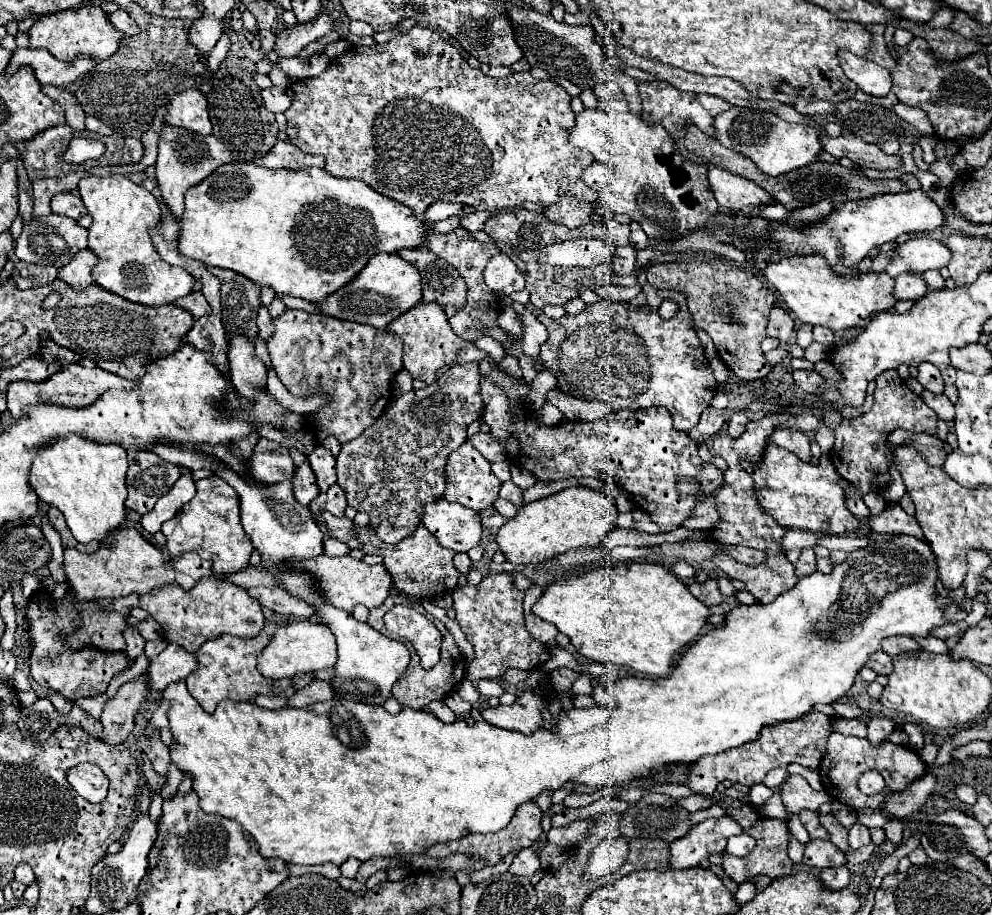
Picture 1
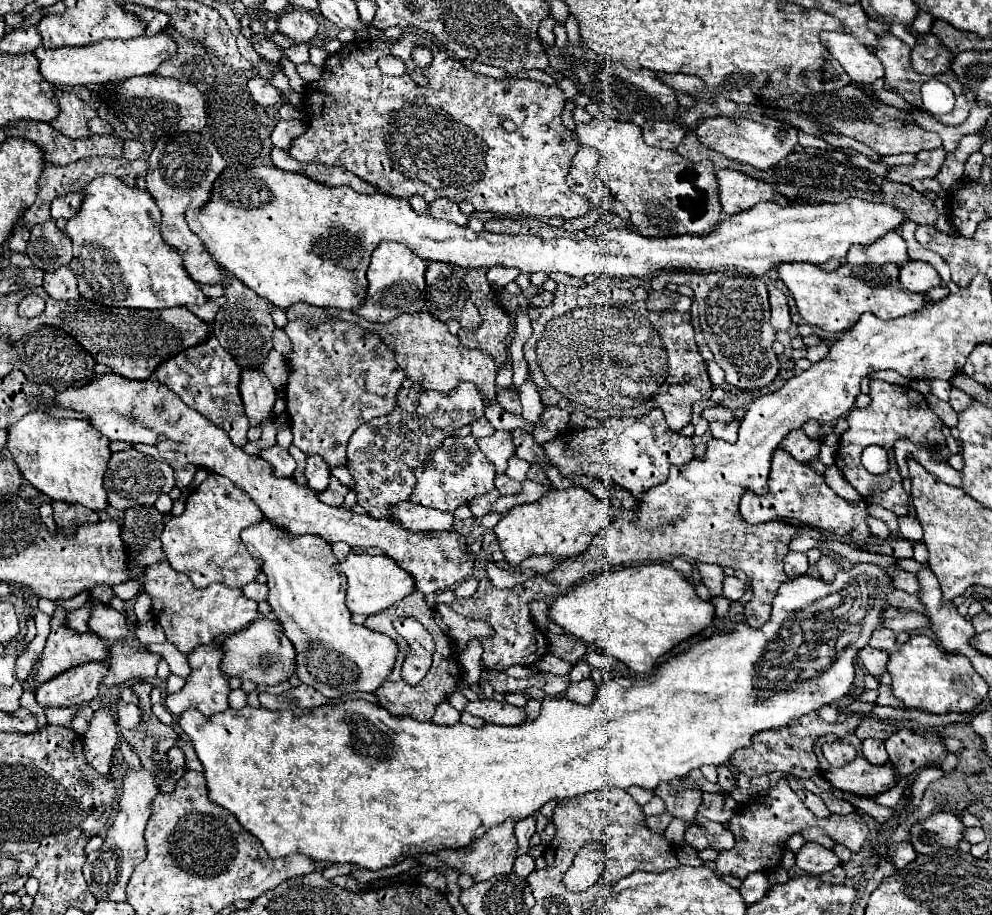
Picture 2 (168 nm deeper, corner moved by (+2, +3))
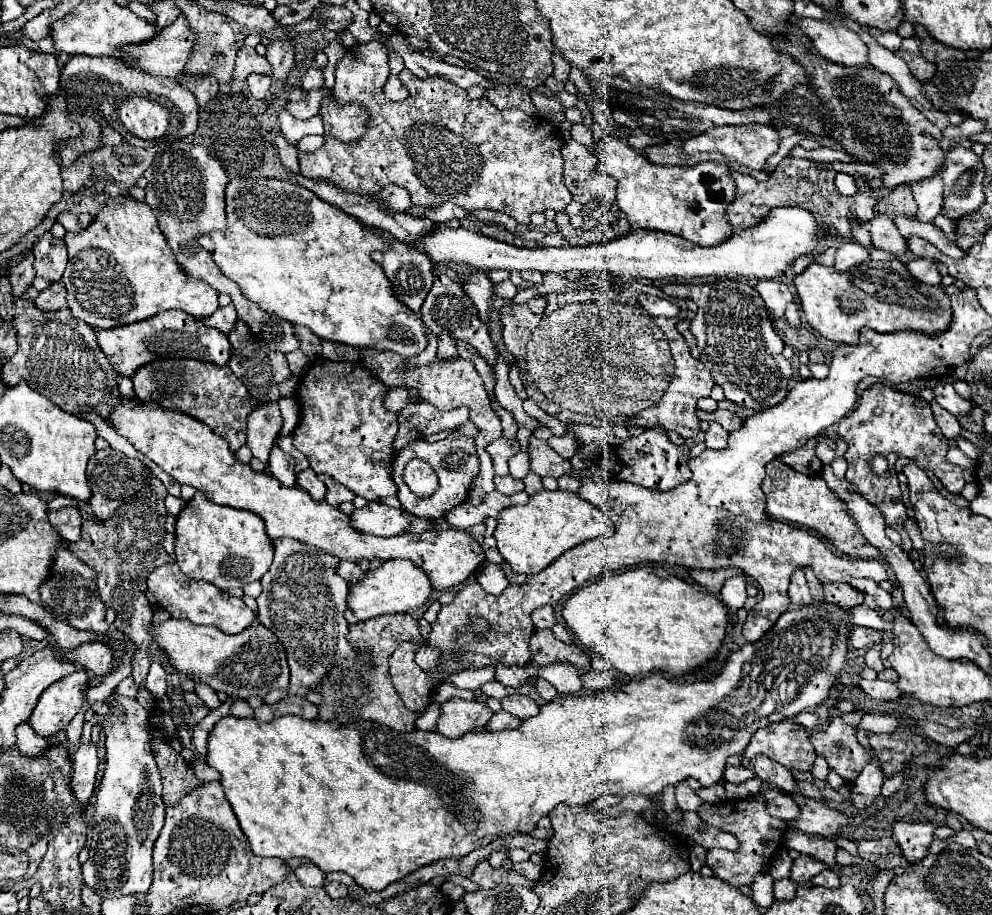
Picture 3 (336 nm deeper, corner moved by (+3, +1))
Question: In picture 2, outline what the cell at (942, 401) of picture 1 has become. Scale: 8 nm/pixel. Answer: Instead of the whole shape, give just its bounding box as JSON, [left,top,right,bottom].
[926,395,958,427]

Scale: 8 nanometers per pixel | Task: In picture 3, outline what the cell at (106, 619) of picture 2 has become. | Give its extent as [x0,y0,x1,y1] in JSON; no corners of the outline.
[41,545,109,635]

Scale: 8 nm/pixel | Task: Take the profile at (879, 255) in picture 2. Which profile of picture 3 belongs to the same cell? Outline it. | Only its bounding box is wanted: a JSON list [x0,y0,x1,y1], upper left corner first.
[835,239,873,271]

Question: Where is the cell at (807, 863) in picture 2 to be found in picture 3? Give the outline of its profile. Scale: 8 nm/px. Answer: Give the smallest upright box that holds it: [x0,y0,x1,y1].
[791,855,827,885]

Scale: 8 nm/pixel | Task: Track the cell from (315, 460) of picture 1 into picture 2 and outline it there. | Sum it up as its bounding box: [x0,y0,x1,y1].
[304,455,330,491]

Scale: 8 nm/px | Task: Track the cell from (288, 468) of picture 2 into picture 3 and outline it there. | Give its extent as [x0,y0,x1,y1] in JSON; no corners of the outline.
[269,445,295,487]

